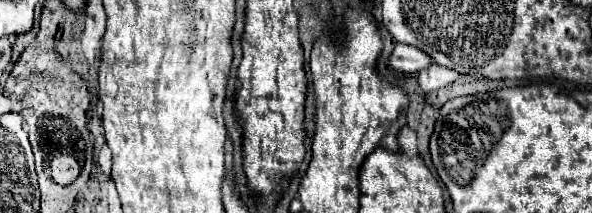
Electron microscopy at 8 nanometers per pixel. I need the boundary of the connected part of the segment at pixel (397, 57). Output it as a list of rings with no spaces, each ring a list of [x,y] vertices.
[[[397,43],[391,57],[389,57],[389,69],[399,73],[419,73],[431,63],[431,57],[423,53],[421,49],[415,49],[413,45],[401,45]]]

